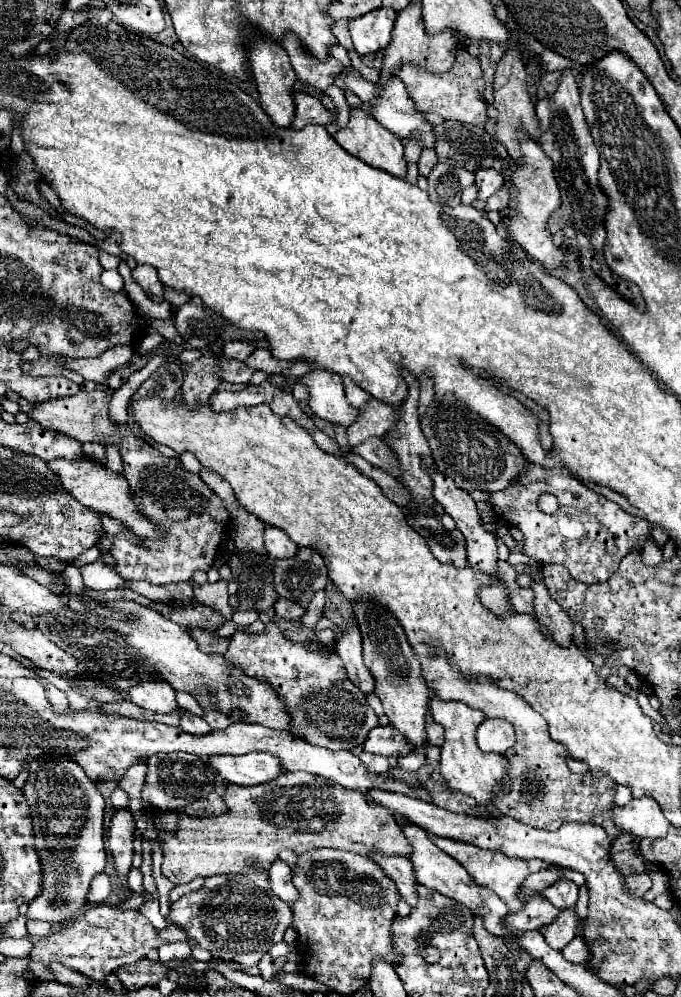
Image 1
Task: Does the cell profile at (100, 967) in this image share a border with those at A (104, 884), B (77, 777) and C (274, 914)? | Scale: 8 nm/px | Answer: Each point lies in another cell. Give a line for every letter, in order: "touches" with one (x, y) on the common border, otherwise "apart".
A: touches (99, 904)
B: touches (66, 922)
C: touches (182, 929)

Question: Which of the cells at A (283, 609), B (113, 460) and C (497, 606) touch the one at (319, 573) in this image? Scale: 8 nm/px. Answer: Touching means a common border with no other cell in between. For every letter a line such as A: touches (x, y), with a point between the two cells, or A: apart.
A: touches (293, 601)
B: apart
C: apart

